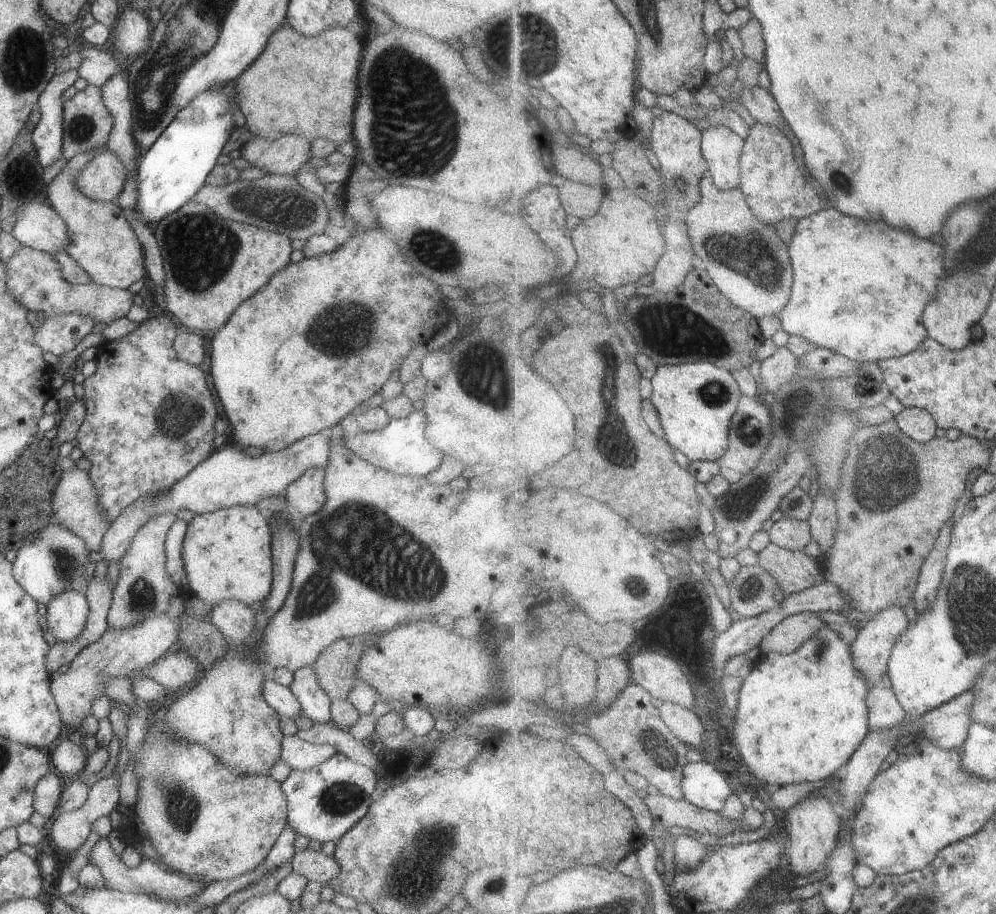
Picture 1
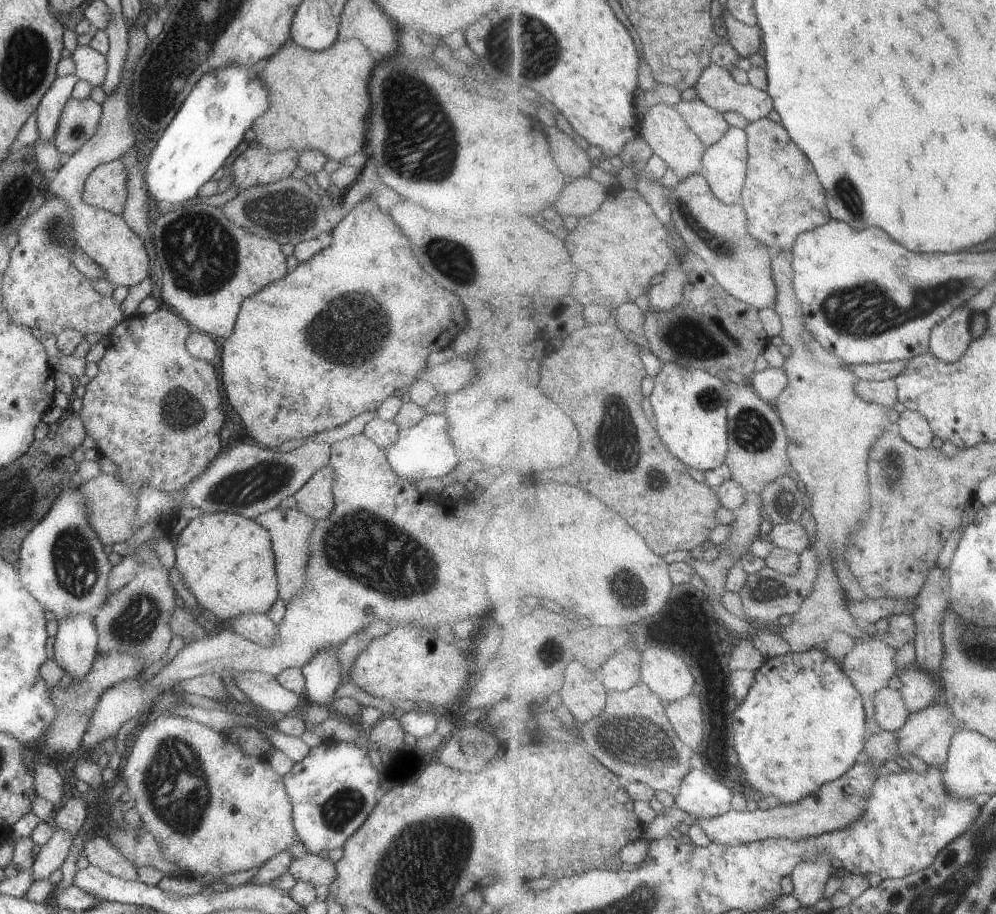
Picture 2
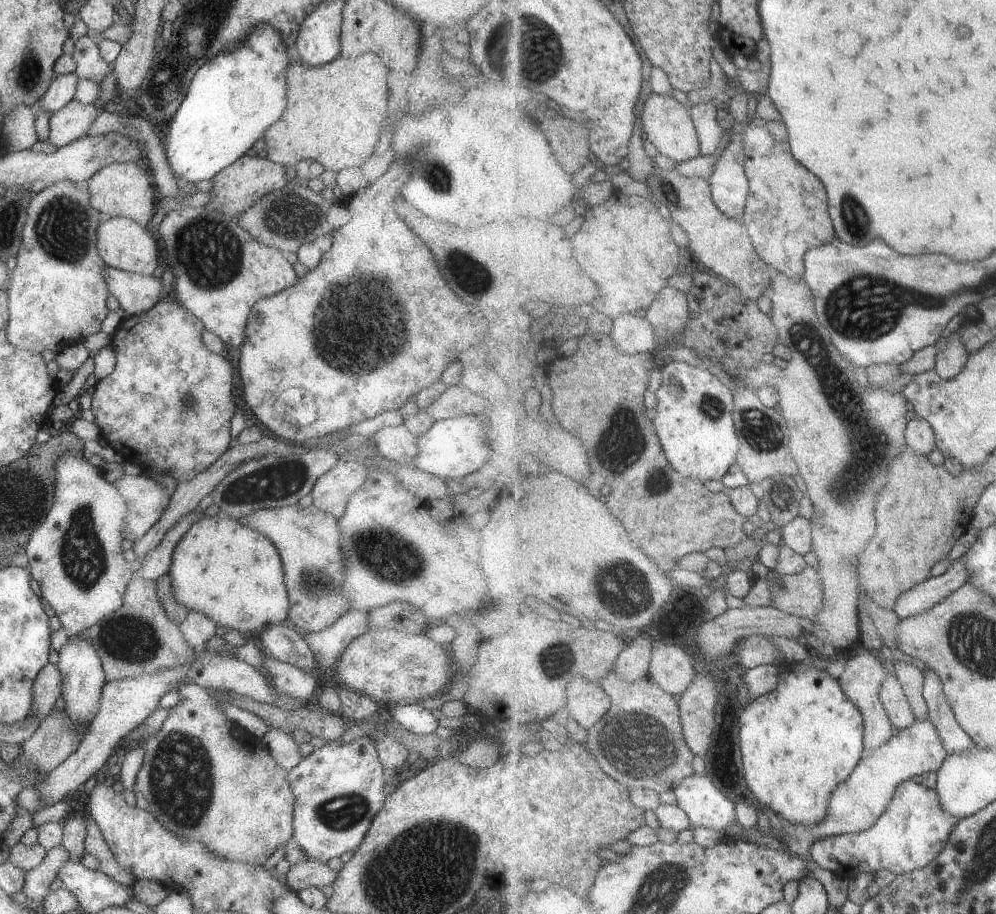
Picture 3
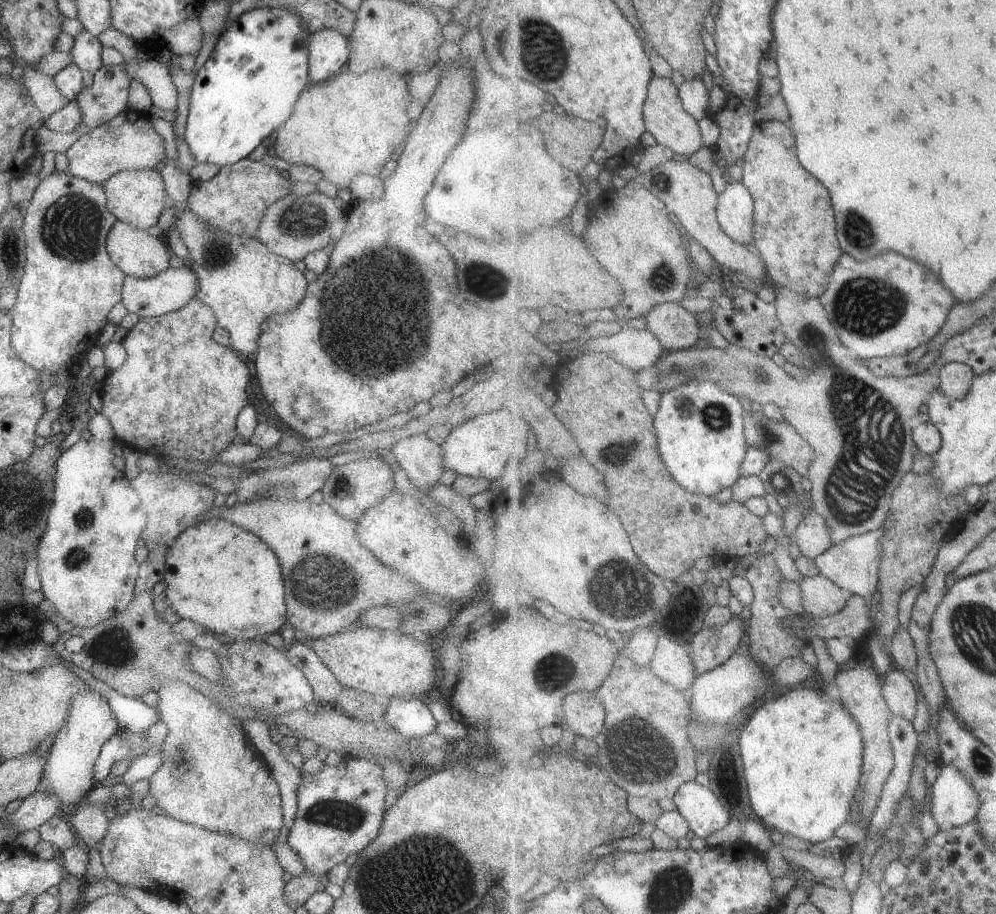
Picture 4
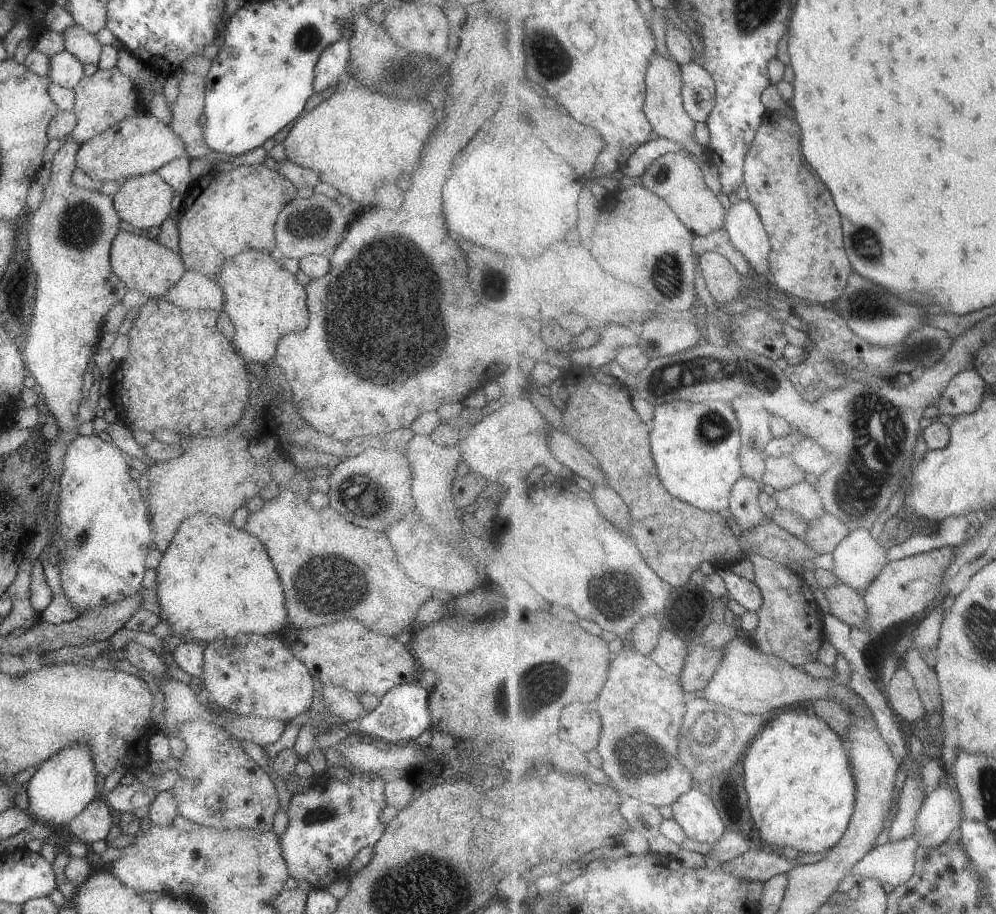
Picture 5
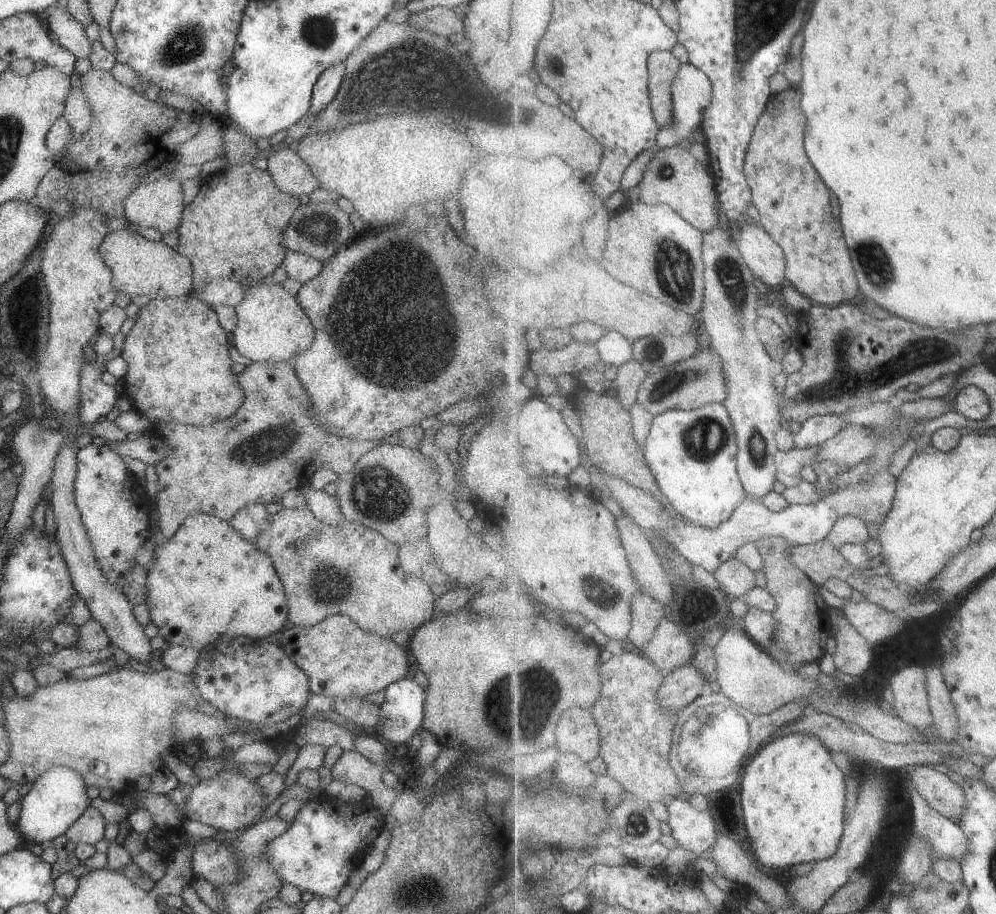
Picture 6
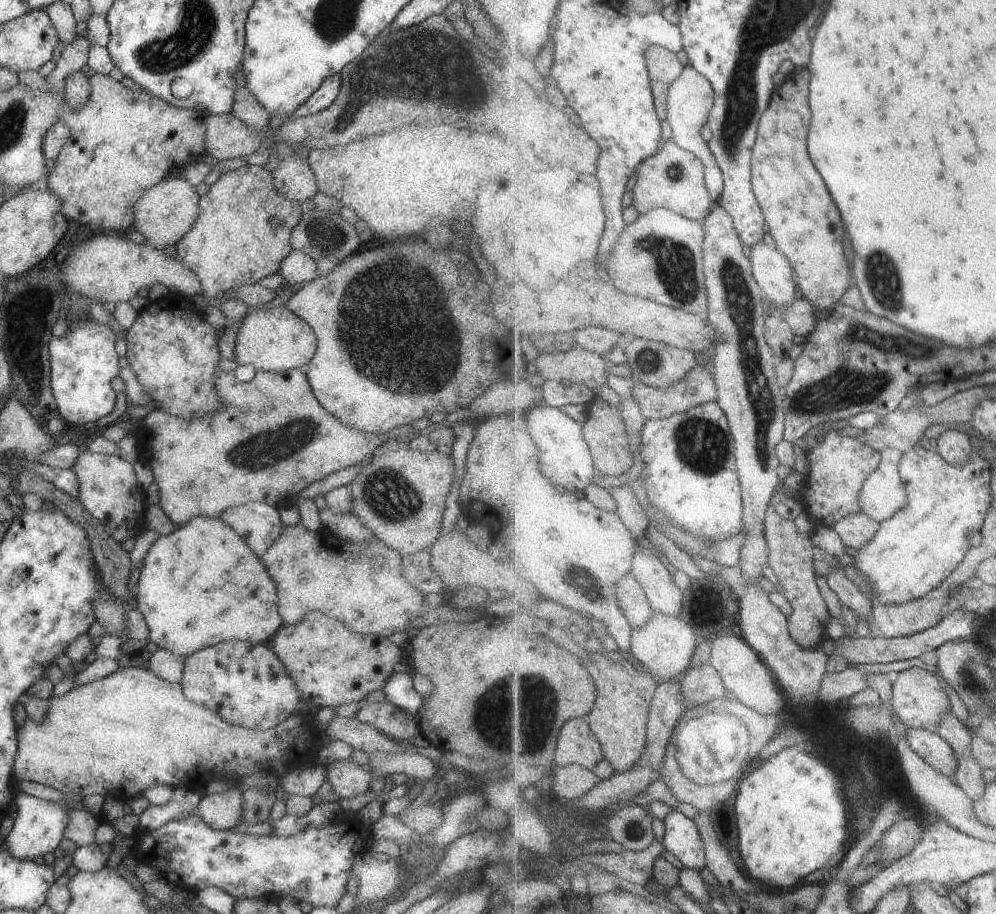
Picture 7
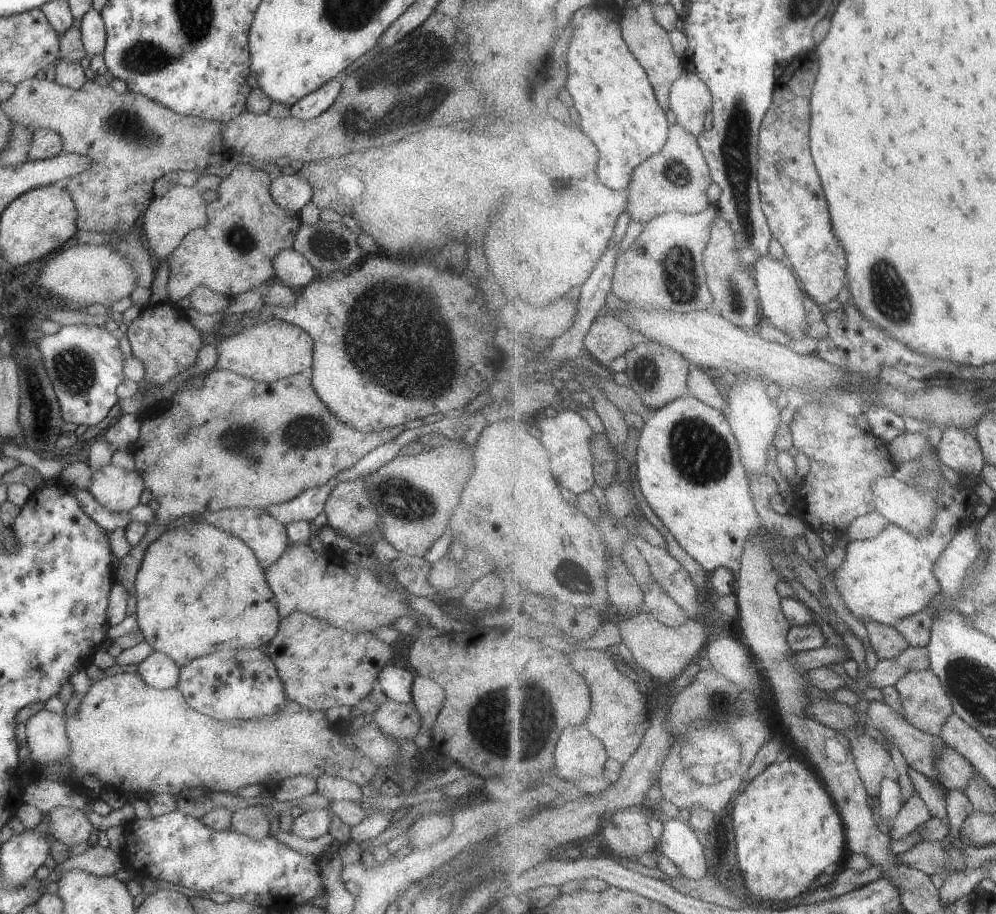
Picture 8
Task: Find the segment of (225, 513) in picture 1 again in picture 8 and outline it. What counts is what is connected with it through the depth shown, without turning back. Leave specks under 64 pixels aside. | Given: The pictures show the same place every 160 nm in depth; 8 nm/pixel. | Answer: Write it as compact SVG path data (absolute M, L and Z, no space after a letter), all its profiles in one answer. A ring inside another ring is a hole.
M185 518L185 522L179 521L174 526L166 528L161 533L161 536L153 540L145 548L142 562L138 568L135 577L135 592L136 598L136 622L138 630L142 634L142 638L149 643L149 646L154 651L165 653L179 668L184 667L187 663L195 660L197 657L202 657L217 651L225 649L259 649L273 638L277 632L277 627L280 621L278 612L276 611L276 602L274 594L268 587L264 570L260 567L259 561L255 558L253 551L236 536L223 532L215 528L212 524L205 520L197 518Z

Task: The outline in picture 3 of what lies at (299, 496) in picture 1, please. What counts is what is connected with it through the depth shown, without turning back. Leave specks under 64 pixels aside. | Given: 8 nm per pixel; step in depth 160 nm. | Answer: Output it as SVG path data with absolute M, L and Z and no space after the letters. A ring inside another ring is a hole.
M338 460L320 478L309 492L312 506L333 517L341 517L352 493L355 493L368 478L368 470L355 461Z

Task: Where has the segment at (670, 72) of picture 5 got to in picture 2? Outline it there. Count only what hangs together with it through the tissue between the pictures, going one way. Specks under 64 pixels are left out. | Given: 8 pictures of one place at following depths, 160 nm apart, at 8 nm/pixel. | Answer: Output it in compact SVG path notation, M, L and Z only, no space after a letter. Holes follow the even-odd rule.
M665 103L652 105L641 119L640 136L679 180L704 172L703 162L707 146L673 105Z

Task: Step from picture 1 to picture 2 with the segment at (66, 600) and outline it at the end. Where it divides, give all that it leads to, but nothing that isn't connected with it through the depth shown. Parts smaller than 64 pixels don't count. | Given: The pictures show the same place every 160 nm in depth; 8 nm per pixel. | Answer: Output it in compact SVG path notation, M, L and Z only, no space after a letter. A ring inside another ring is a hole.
M79 613L58 622L54 636L54 661L77 683L83 681L96 657L98 639L92 617Z

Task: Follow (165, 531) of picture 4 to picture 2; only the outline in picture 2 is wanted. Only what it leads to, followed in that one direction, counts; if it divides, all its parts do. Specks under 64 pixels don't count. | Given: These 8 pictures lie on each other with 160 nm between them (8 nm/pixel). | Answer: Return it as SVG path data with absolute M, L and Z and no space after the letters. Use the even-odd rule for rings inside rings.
M101 473L92 480L82 481L77 491L84 496L89 526L95 531L102 546L112 546L116 542L131 538L133 534L131 523L134 522L138 500L119 479L113 475Z

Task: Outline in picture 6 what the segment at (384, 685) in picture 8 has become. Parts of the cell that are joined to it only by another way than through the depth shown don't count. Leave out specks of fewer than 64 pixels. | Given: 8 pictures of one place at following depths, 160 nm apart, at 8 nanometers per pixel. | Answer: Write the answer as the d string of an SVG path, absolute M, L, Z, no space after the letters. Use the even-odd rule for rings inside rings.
M407 678L397 680L383 690L385 697L379 707L375 731L388 740L389 745L407 742L420 728L426 698L424 690Z

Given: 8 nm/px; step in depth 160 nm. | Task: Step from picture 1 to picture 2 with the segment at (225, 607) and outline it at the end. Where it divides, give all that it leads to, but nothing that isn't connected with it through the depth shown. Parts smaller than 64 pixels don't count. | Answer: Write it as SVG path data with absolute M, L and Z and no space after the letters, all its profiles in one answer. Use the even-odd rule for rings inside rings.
M241 613L222 626L262 648L271 645L278 634L278 626L266 614L261 613Z

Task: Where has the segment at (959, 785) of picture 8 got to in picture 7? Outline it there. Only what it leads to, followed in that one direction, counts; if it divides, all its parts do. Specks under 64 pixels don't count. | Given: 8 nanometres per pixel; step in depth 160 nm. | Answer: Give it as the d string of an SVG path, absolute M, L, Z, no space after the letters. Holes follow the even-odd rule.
M908 727L905 731L907 744L937 772L945 776L953 776L957 772L958 760L955 758L955 751L939 733Z

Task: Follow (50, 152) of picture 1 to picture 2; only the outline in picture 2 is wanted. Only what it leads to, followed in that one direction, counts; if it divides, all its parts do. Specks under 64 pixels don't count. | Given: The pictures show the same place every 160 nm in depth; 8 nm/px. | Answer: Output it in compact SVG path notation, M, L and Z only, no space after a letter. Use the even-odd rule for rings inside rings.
M73 74L56 77L47 92L41 97L37 108L34 110L40 141L52 142L59 113L66 100L70 97L72 88L77 81Z

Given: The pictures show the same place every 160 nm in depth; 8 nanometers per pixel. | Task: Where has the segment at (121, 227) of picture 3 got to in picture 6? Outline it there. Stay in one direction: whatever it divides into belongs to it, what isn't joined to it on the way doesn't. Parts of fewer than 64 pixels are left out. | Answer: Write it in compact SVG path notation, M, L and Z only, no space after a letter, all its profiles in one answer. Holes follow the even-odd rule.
M118 228L115 232L109 231L103 238L99 251L113 276L113 284L118 294L163 299L190 295L193 290L190 261L161 241L150 242L142 238L133 229Z

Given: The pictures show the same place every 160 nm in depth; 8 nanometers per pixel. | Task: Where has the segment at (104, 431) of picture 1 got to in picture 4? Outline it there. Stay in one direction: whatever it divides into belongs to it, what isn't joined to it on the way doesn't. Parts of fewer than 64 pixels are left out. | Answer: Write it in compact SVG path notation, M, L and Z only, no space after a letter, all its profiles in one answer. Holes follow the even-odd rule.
M191 298L177 310L157 317L139 317L135 326L127 330L120 341L127 352L127 360L113 372L107 373L98 389L102 402L100 413L109 422L115 442L125 442L137 449L137 452L156 458L171 456L202 464L213 464L216 456L230 446L237 435L237 412L247 404L245 386L249 382L250 372L233 350L223 348L211 340L215 328L213 312Z

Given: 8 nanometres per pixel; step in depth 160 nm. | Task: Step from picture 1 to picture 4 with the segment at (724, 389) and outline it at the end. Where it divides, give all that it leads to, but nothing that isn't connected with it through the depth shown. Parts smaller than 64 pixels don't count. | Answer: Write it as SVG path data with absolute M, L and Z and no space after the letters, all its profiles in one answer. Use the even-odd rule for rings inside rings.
M687 382L679 388L673 388L662 395L660 403L661 414L653 416L657 426L659 446L663 454L663 462L667 464L673 478L689 492L715 497L717 492L730 488L740 480L741 464L747 454L747 442L745 442L745 408L741 401L723 390L719 382Z

